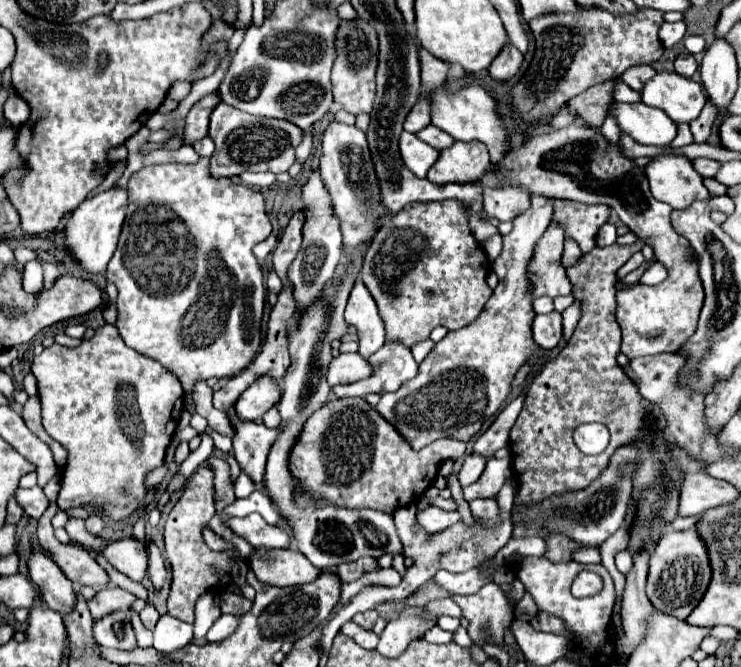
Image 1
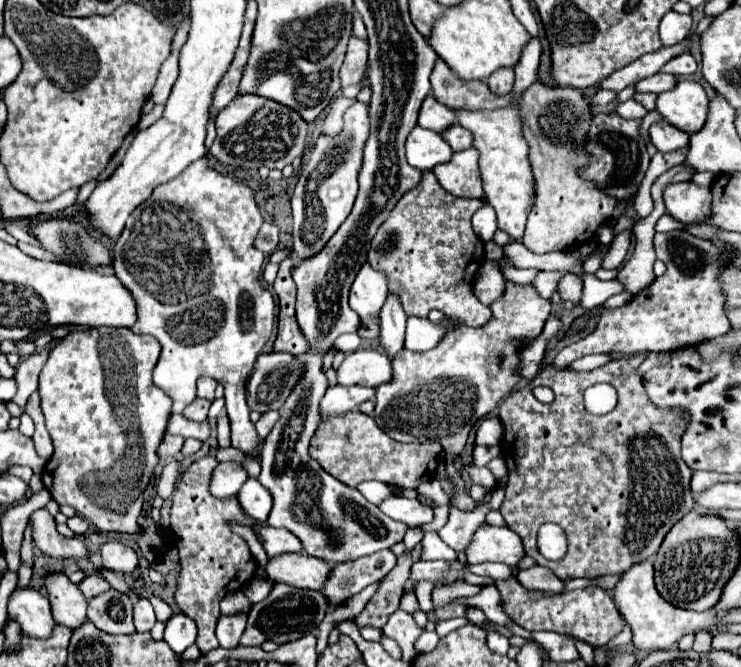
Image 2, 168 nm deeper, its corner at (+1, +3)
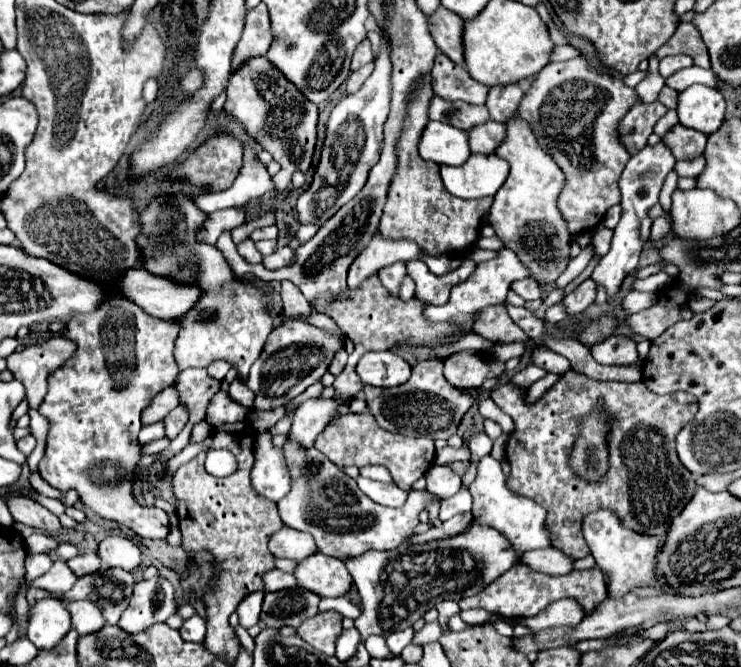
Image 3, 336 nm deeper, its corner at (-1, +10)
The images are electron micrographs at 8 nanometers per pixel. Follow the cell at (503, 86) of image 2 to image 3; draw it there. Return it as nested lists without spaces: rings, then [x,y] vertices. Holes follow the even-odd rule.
[[[519,82],[493,86],[487,96],[487,108],[491,118],[497,122],[507,122],[509,116],[513,116],[513,112],[519,108],[521,96],[523,96],[523,90]]]

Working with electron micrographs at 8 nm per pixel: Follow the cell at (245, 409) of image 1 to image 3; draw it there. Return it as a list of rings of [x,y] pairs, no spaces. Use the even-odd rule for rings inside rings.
[[[285,320],[281,326],[277,326],[271,334],[269,340],[263,346],[261,356],[253,364],[247,386],[255,394],[255,408],[257,410],[271,410],[277,406],[285,406],[291,402],[295,396],[307,390],[317,378],[321,378],[337,348],[343,346],[343,336],[329,334],[321,328],[297,322],[297,320]]]

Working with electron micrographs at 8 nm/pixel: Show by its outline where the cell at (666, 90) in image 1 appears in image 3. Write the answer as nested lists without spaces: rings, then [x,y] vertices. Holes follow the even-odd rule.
[[[693,84],[687,90],[679,92],[677,116],[679,122],[687,128],[699,130],[703,134],[713,134],[719,130],[725,118],[723,94],[715,88]]]

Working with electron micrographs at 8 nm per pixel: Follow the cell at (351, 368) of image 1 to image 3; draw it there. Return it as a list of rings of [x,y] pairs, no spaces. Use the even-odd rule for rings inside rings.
[[[393,350],[385,352],[367,352],[357,362],[357,374],[363,384],[371,386],[397,386],[409,380],[411,366],[405,362],[405,358]]]

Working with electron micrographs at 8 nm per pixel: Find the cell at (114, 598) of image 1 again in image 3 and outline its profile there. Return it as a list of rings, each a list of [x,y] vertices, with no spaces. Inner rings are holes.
[[[81,554],[73,560],[67,560],[69,568],[77,574],[77,576],[85,576],[89,572],[97,572],[101,568],[101,562],[99,562],[99,556],[95,554]]]

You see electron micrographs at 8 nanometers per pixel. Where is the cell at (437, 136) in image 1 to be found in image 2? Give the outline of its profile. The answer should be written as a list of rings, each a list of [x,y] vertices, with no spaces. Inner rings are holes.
[[[453,125],[449,127],[443,137],[447,139],[447,143],[453,147],[453,151],[463,151],[463,149],[469,149],[473,147],[473,135],[471,131],[467,131],[465,127],[461,125]]]

